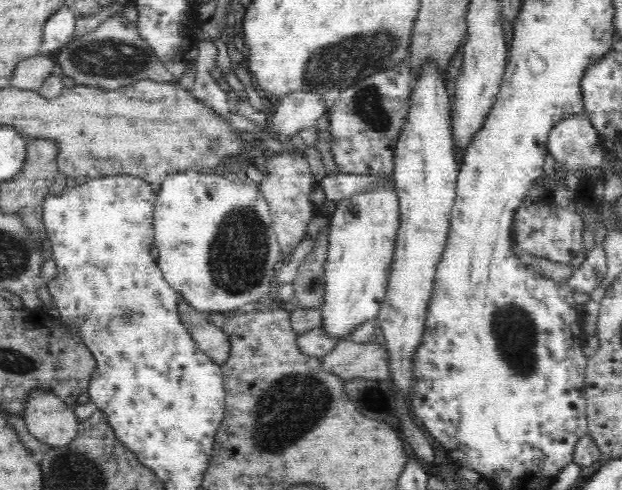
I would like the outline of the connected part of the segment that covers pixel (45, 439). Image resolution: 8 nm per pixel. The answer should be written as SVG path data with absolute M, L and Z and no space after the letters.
M47 389L31 391L21 419L29 433L51 448L69 445L78 431L74 407Z

